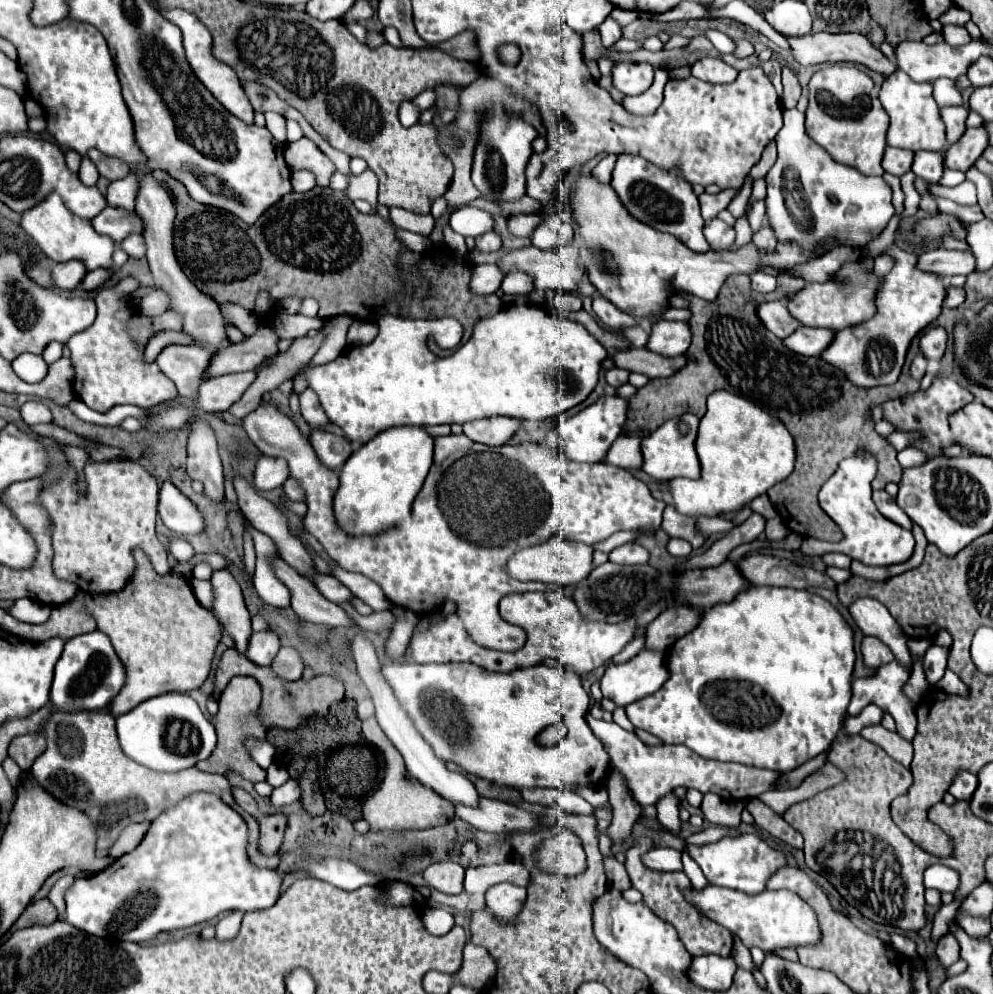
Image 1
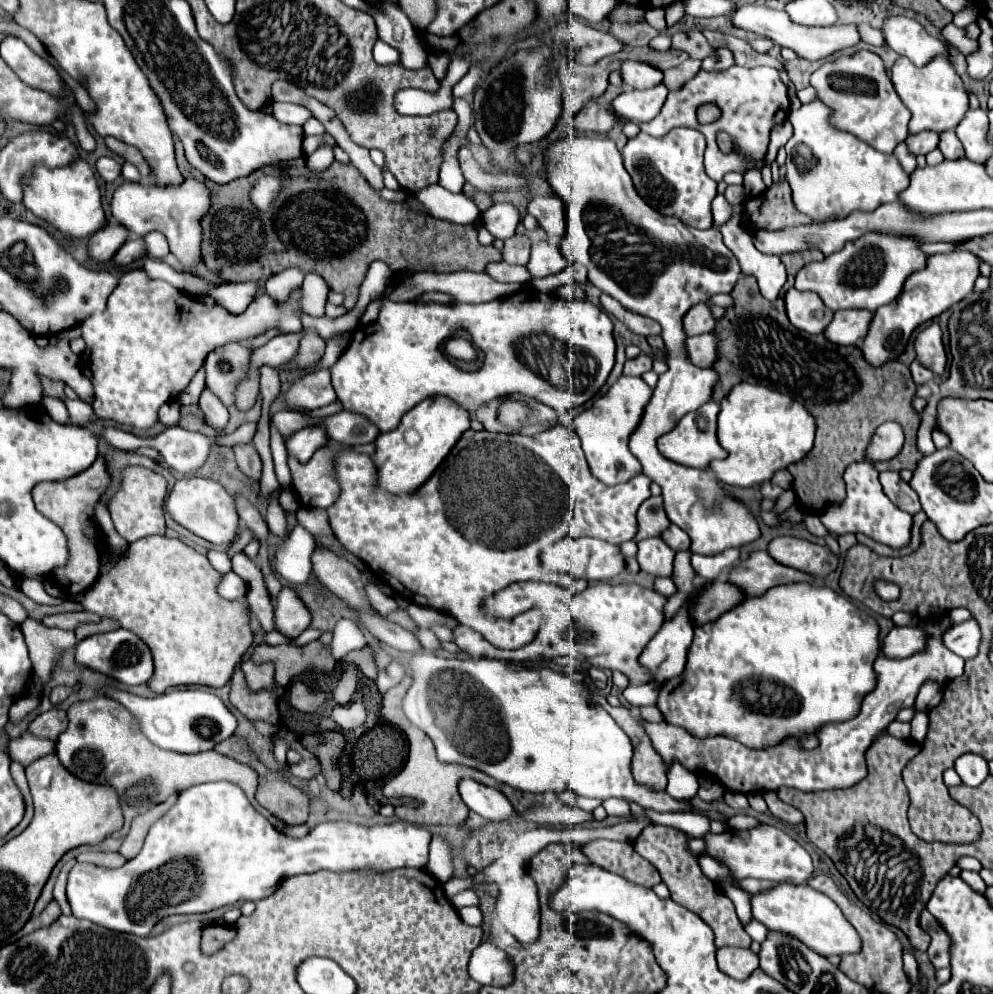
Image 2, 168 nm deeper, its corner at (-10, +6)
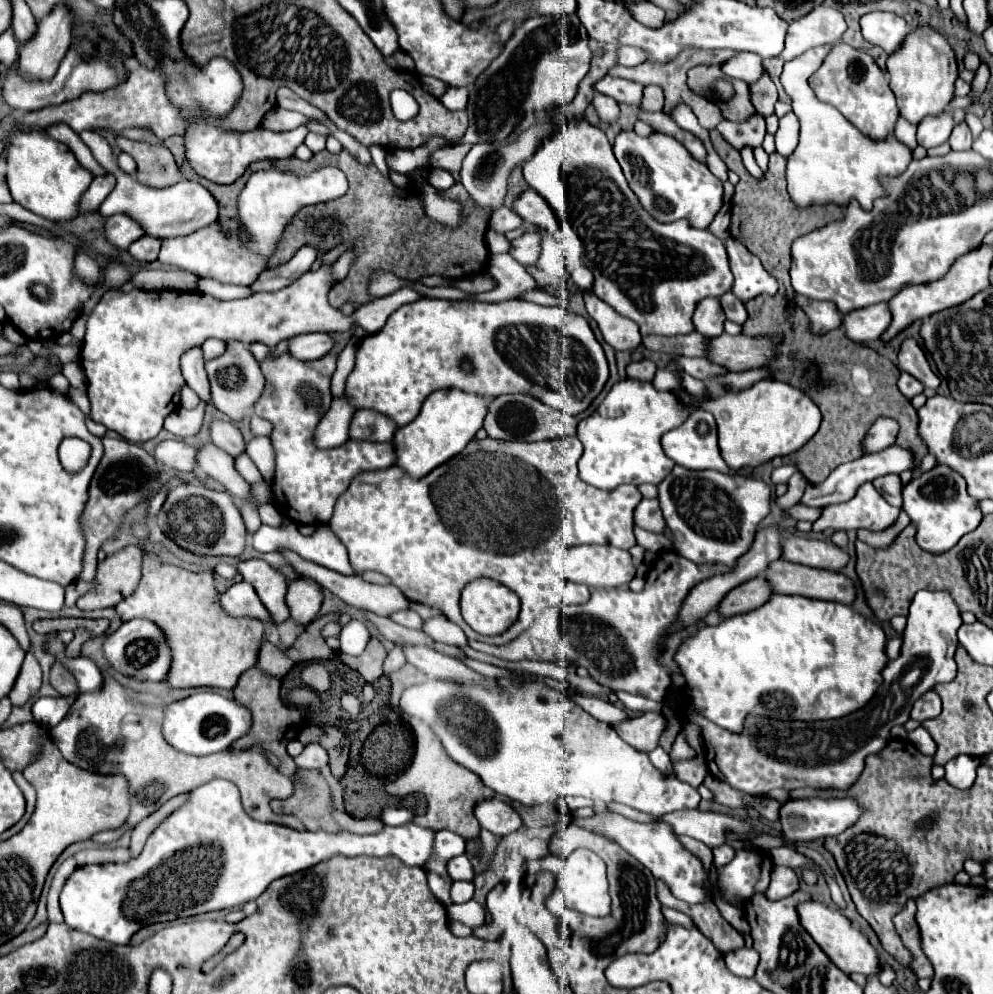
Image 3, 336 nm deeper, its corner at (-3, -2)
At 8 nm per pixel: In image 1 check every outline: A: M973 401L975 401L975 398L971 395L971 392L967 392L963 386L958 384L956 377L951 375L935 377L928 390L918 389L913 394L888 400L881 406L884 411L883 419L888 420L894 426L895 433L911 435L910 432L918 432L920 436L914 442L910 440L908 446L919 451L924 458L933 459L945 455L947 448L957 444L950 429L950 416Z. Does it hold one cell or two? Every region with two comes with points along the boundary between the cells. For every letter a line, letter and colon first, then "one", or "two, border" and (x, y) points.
A: one

